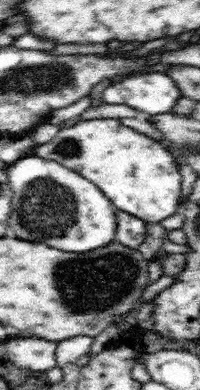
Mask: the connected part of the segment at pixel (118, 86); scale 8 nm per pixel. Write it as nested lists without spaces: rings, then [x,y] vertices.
[[[153,71],[139,76],[129,75],[129,78],[107,86],[103,98],[106,104],[133,106],[152,116],[169,113],[181,98],[179,89],[171,80],[170,76]]]

